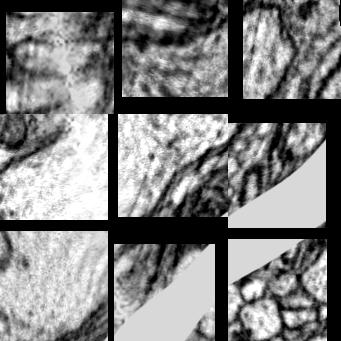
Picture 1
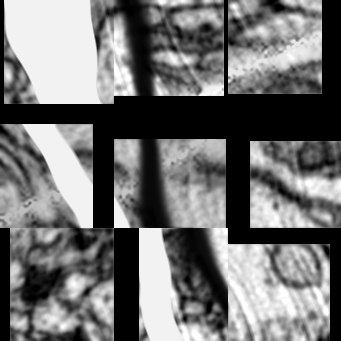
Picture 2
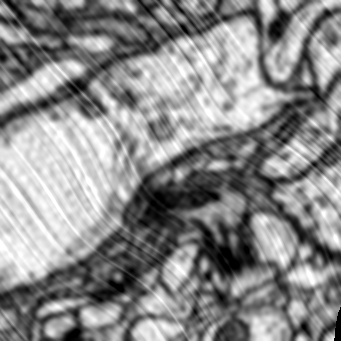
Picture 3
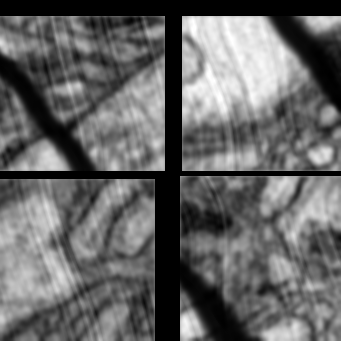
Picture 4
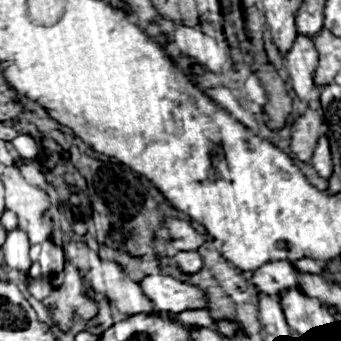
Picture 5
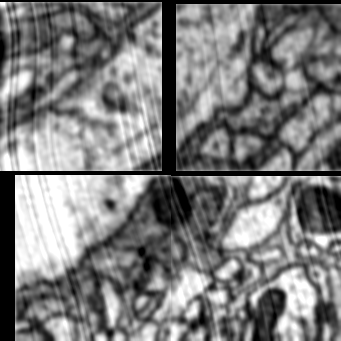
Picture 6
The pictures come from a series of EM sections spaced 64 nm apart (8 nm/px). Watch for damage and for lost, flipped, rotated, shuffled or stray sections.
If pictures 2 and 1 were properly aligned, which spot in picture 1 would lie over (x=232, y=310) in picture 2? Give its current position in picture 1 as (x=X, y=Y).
(x=68, y=292)

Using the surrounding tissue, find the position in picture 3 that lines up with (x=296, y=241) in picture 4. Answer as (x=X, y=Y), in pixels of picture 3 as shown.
(x=298, y=215)

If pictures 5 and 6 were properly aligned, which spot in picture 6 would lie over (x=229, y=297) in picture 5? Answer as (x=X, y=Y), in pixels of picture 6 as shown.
(x=287, y=112)

